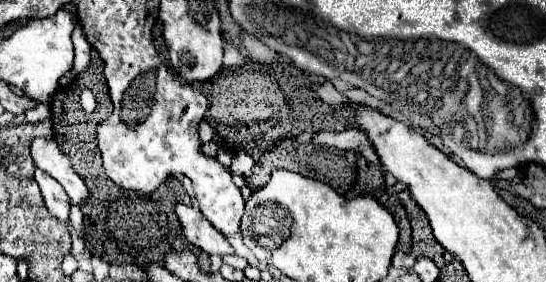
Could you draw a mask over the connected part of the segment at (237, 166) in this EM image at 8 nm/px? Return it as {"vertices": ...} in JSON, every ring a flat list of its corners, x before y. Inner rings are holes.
{"vertices":[[239,150,239,152,233,152,233,162,231,162,231,168,235,174,247,178,251,176,251,170,253,170,253,158,245,152,245,150]]}

